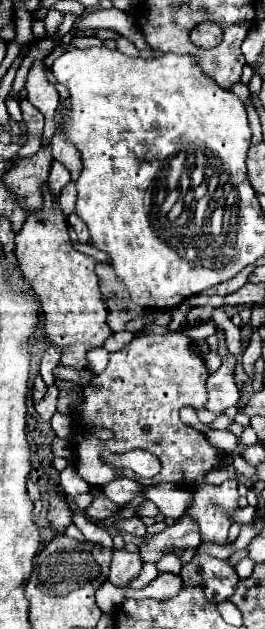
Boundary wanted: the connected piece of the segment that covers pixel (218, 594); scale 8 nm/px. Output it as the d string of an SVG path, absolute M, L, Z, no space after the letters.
M198 553L190 563L186 563L180 571L180 577L184 585L200 585L208 601L218 603L230 599L240 581L228 561L216 559L208 553Z

